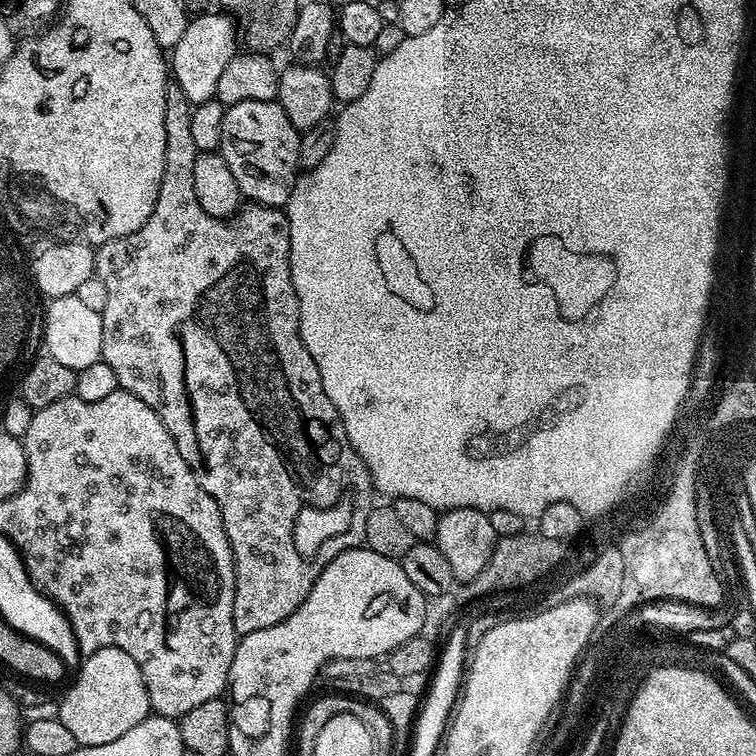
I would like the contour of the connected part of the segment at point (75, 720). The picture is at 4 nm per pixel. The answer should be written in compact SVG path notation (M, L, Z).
M103 648L87 657L76 673L76 681L69 686L58 715L62 726L67 726L70 734L74 734L77 745L106 746L106 742L122 738L126 730L134 730L138 722L150 715L146 682L142 670L138 670L138 662L134 662L130 654L117 648Z

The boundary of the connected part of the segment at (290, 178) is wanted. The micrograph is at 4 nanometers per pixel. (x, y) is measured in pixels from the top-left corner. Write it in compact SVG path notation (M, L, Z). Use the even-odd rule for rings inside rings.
M276 100L238 102L225 107L218 151L226 166L230 166L245 201L278 209L287 205L301 171L299 145L300 132Z

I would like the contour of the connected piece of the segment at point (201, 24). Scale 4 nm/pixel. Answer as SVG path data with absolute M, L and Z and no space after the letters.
M215 11L205 16L193 15L186 26L186 34L182 34L182 38L170 49L171 79L193 106L215 97L218 78L222 70L226 70L226 62L230 62L230 58L238 52L238 28L232 25L233 17L223 11Z

